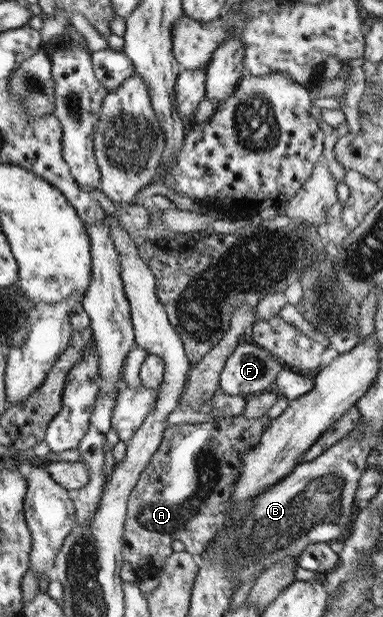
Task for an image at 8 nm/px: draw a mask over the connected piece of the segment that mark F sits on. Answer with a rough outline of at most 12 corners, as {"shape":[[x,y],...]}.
{"shape":[[240,342],[220,370],[231,396],[266,392],[283,368]]}

